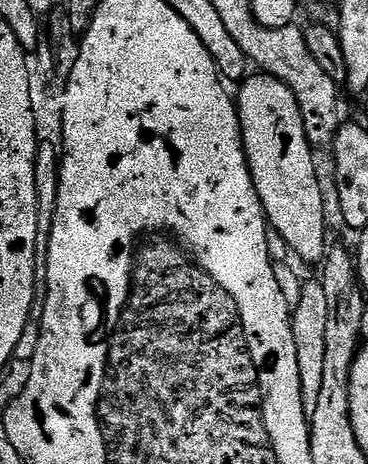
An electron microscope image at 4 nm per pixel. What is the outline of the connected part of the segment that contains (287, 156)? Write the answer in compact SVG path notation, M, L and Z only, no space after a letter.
M252 73L238 89L240 90L239 94L237 93L237 109L243 150L247 153L247 167L257 188L257 196L263 205L263 213L267 216L270 229L274 233L276 230L283 237L284 244L301 261L322 263L329 249L327 234L323 231L327 226L327 218L323 215L323 186L319 183L319 170L315 167L316 151L305 136L301 108L291 89L271 74Z

